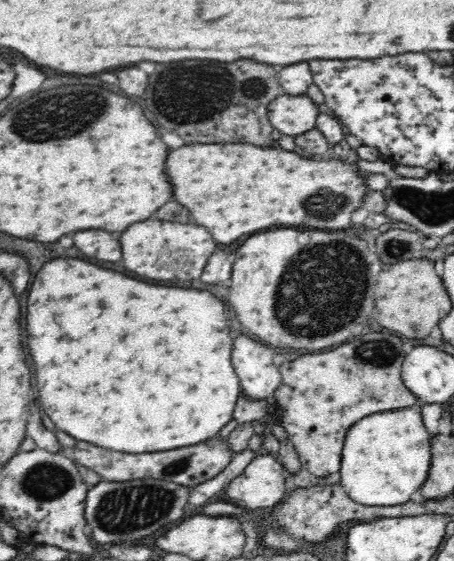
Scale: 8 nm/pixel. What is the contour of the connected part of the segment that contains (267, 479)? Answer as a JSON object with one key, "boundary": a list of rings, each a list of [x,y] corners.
{"boundary":[[[276,454],[255,456],[241,475],[225,486],[227,497],[238,501],[243,507],[269,509],[282,501],[286,491],[286,471]]]}

